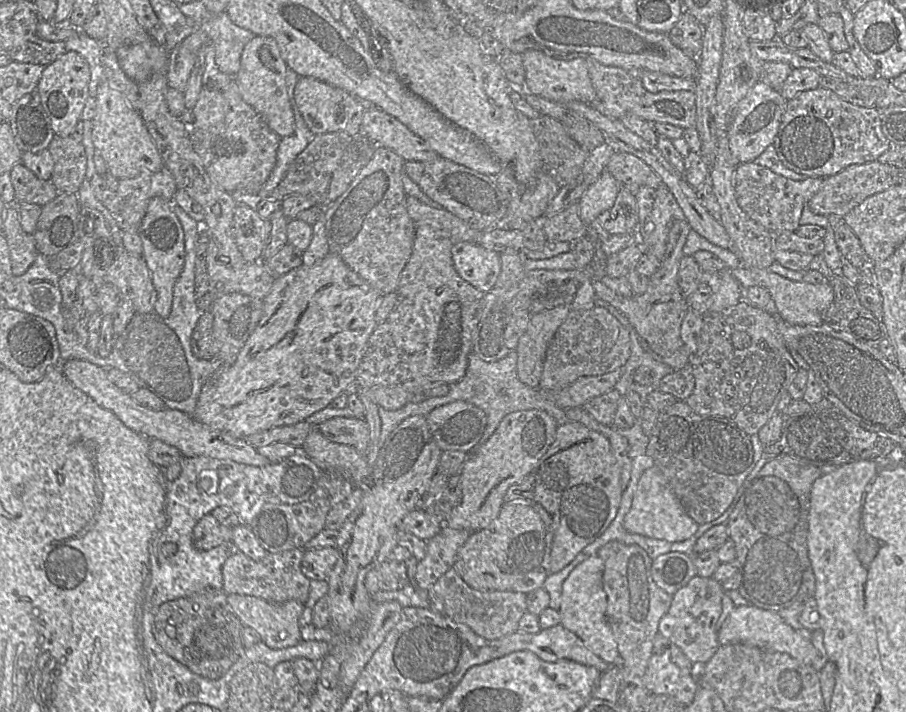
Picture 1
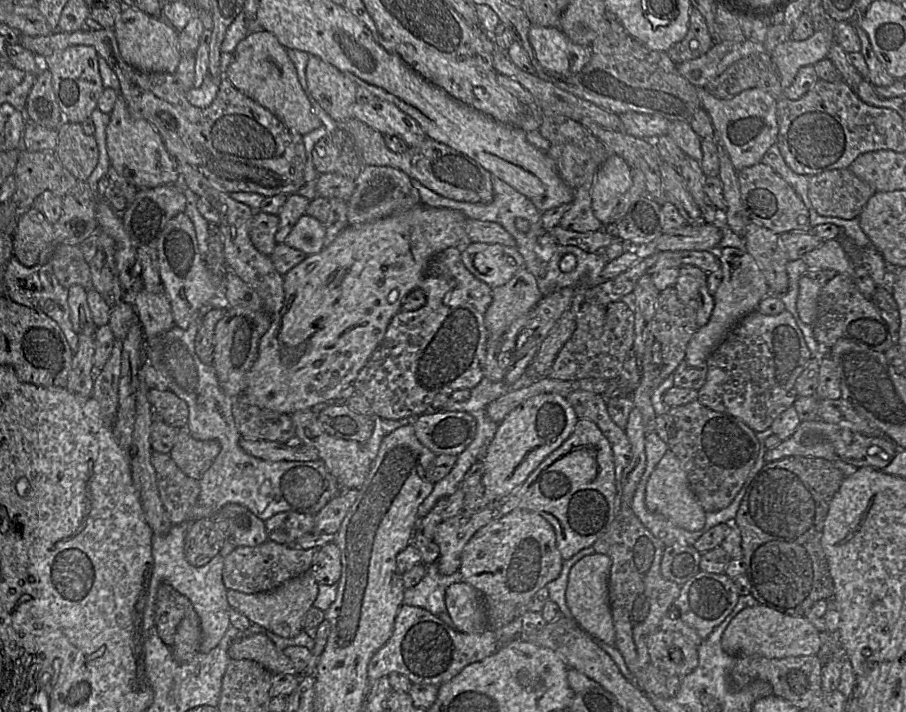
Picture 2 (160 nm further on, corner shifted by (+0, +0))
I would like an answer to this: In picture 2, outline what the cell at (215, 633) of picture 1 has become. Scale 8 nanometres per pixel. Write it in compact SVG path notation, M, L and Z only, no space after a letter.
M162 583L158 588L155 607L155 625L158 635L168 647L172 647L179 623L185 616L188 616L190 611L195 611L194 607L187 597L180 594L172 586L166 583Z

